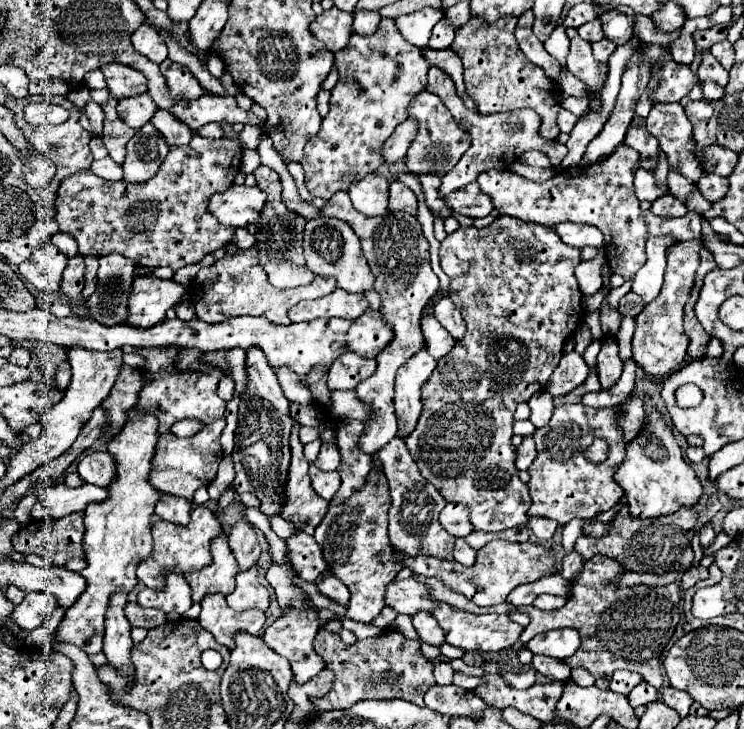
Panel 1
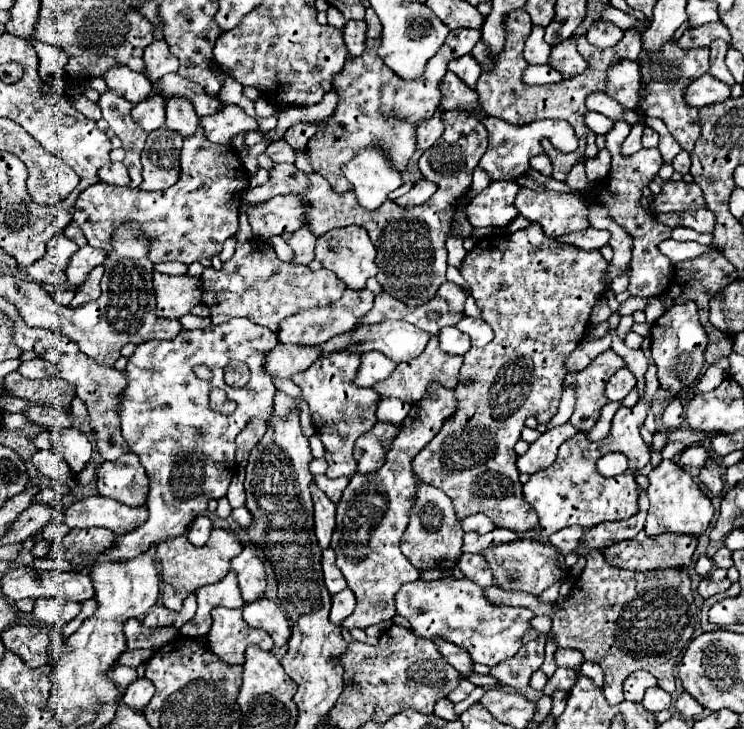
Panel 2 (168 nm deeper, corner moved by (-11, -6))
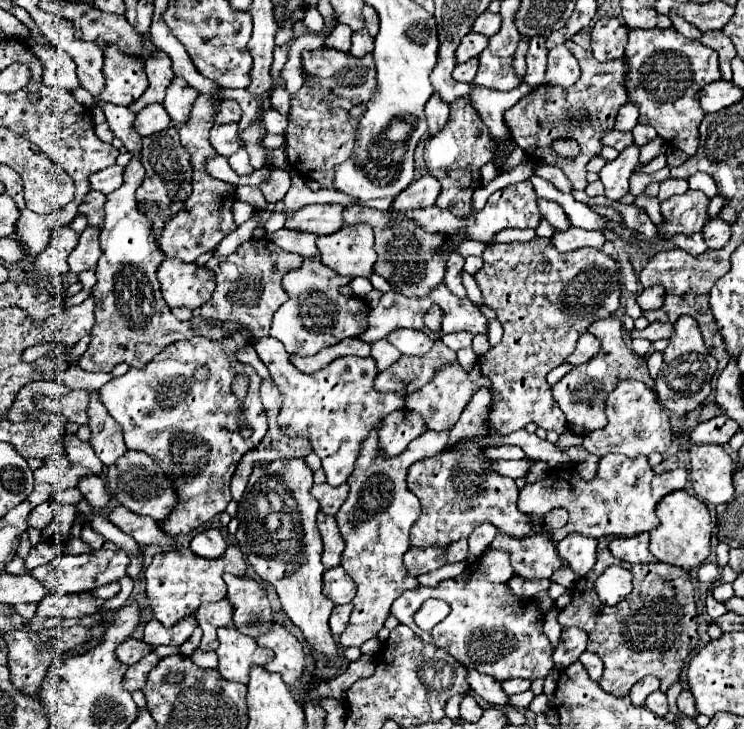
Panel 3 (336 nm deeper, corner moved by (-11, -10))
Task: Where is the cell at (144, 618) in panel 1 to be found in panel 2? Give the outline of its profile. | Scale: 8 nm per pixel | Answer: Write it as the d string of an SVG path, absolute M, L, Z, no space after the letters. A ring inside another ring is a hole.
M131 618L125 628L123 634L127 638L127 648L135 650L135 648L159 648L167 642L171 642L177 634L177 630L147 630L139 620Z

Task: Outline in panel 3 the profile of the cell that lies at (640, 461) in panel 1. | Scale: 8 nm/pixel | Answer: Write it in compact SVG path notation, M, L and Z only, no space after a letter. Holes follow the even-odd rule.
M675 490L661 498L659 506L655 508L659 526L649 532L649 550L659 562L667 562L673 566L681 566L691 570L707 560L711 554L711 516L705 502L691 496L687 490Z

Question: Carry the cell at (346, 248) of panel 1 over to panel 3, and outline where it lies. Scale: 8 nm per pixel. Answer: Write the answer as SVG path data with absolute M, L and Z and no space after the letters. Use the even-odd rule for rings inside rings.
M367 224L343 226L331 236L319 236L317 248L321 262L339 276L369 278L377 254L373 250L373 228Z

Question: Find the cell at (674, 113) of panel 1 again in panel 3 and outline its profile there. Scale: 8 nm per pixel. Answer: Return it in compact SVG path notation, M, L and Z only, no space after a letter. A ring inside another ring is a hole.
M629 30L629 42L625 56L629 60L627 94L639 106L639 122L649 124L671 146L693 156L699 146L699 124L705 116L699 104L699 90L719 80L719 64L715 50L701 42L683 38L677 30Z

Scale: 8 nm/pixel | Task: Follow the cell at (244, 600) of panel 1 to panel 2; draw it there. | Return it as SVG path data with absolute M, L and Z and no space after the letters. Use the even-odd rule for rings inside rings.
M263 598L263 602L253 602L251 606L243 608L243 620L251 628L265 630L277 648L285 646L291 636L291 626L287 614L269 598Z

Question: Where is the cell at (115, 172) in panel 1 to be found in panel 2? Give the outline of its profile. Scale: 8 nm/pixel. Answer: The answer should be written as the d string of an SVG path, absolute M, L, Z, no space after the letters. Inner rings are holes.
M111 162L103 168L99 168L99 180L113 184L113 186L127 186L129 174L127 174L127 168L121 162Z

